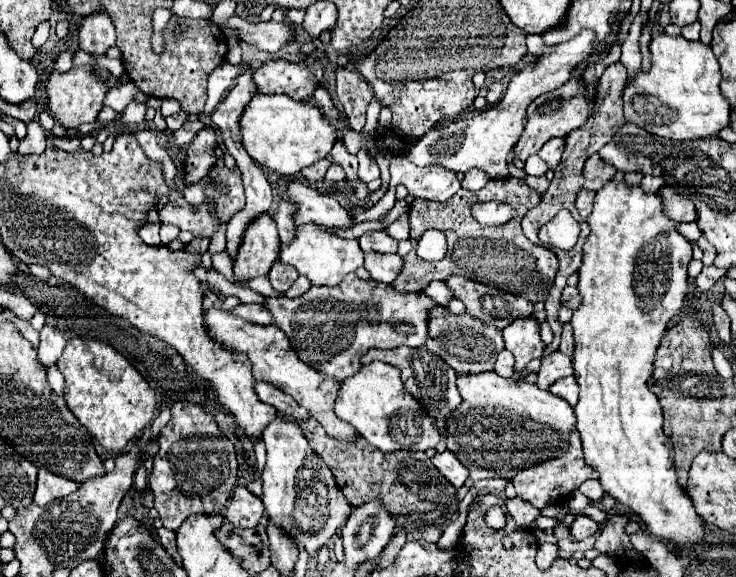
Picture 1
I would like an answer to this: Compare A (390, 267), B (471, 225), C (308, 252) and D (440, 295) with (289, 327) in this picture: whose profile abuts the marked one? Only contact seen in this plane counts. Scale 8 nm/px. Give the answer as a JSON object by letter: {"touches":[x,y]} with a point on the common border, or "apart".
{"A":{"touches":[380,281]},"B":{"touches":[402,291]},"C":{"touches":[333,285]},"D":{"touches":[428,297]}}

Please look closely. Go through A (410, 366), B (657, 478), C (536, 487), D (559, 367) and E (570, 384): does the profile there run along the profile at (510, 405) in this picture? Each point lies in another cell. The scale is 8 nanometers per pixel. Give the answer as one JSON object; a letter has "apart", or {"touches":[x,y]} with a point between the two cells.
{"A":{"touches":[454,411]},"B":{"touches":[575,417]},"C":{"touches":[548,459]},"D":{"touches":[540,387]},"E":{"touches":[560,396]}}

